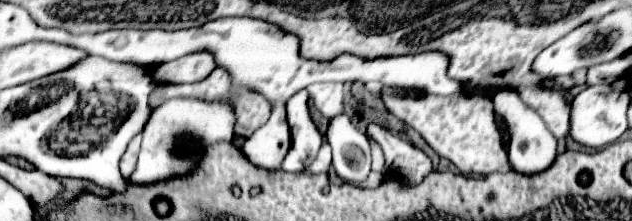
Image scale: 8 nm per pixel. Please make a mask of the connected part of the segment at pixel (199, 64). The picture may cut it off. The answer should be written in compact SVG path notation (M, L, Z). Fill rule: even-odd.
M197 52L197 54L185 54L183 58L163 62L159 66L151 66L151 78L159 78L159 82L167 84L187 84L187 82L201 82L215 70L217 64L213 60L211 52Z

